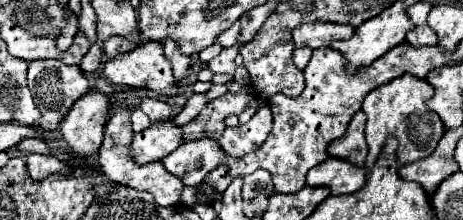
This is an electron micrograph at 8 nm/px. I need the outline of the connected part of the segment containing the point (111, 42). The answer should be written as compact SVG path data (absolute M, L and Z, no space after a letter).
M112 36L104 42L104 52L106 52L106 58L112 58L116 56L118 52L124 52L124 50L132 50L132 42L128 42L128 38L120 38L120 36Z

